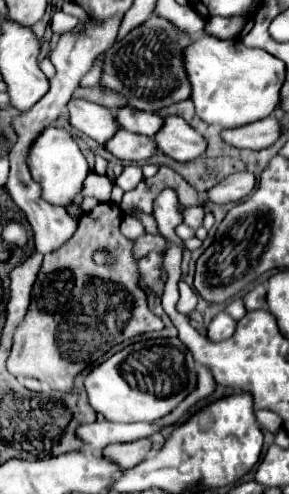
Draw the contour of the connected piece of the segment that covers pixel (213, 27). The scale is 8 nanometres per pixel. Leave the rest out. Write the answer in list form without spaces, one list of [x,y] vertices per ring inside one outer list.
[[[232,16],[232,18],[210,18],[204,26],[204,30],[208,34],[214,34],[216,38],[222,38],[222,40],[232,40],[232,38],[238,38],[238,34],[242,32],[246,24],[246,18],[242,16]]]

